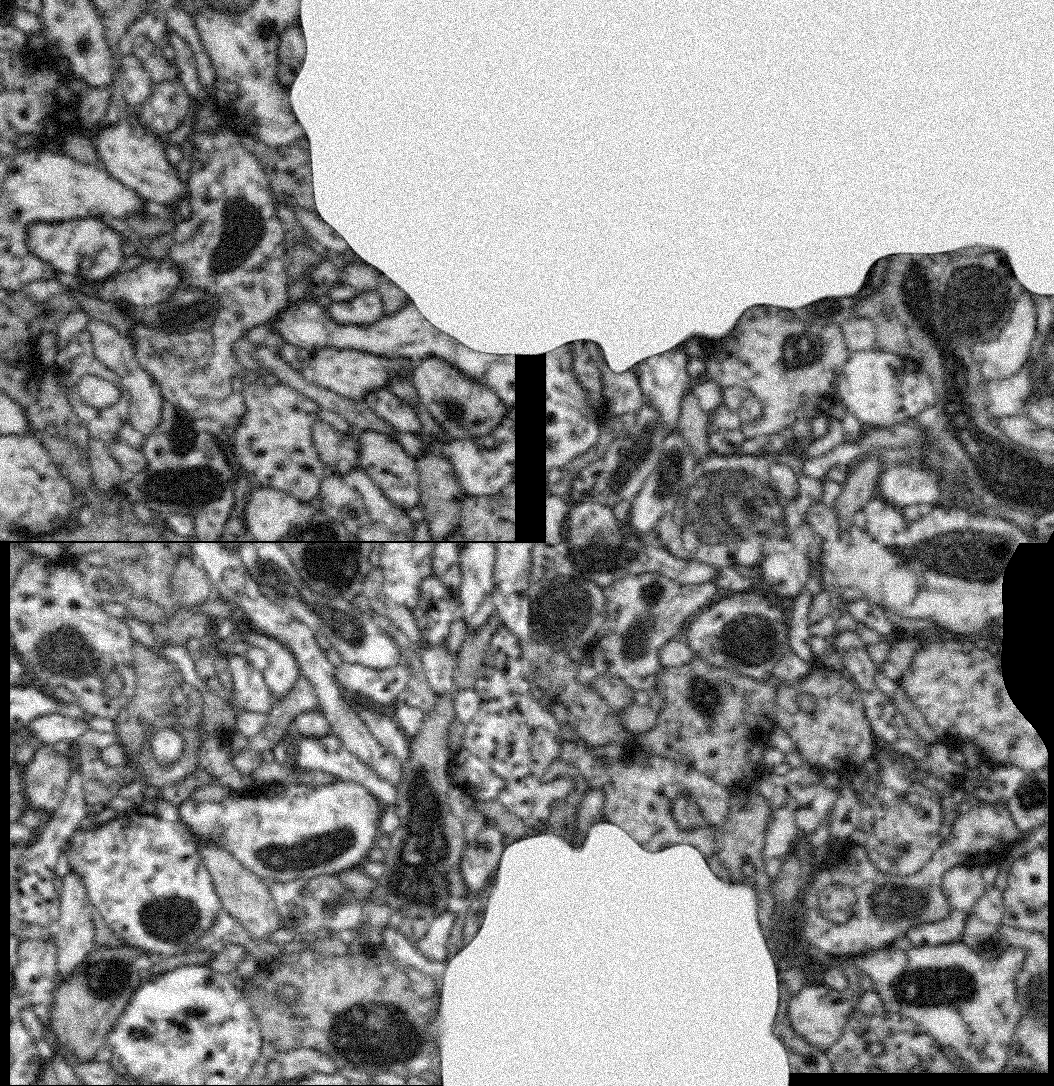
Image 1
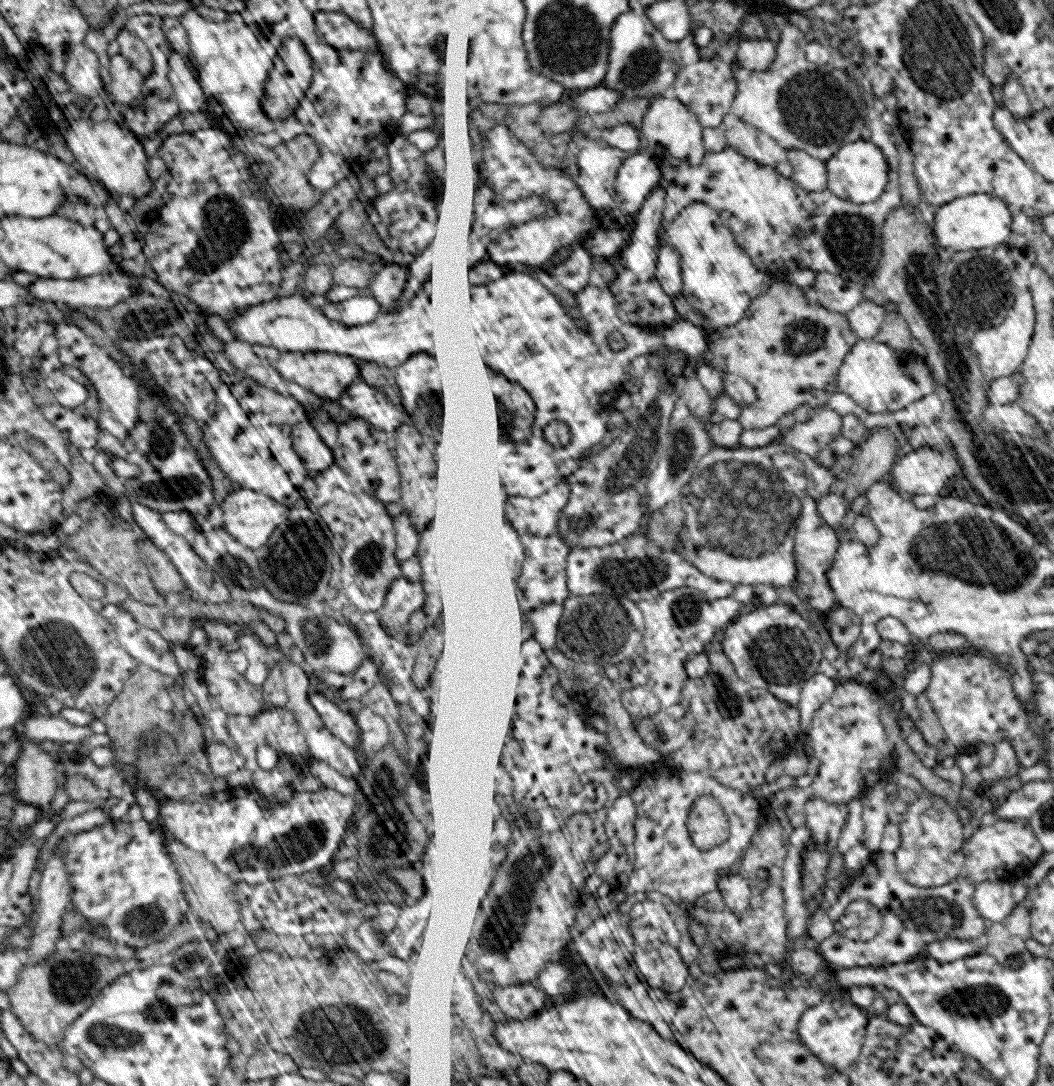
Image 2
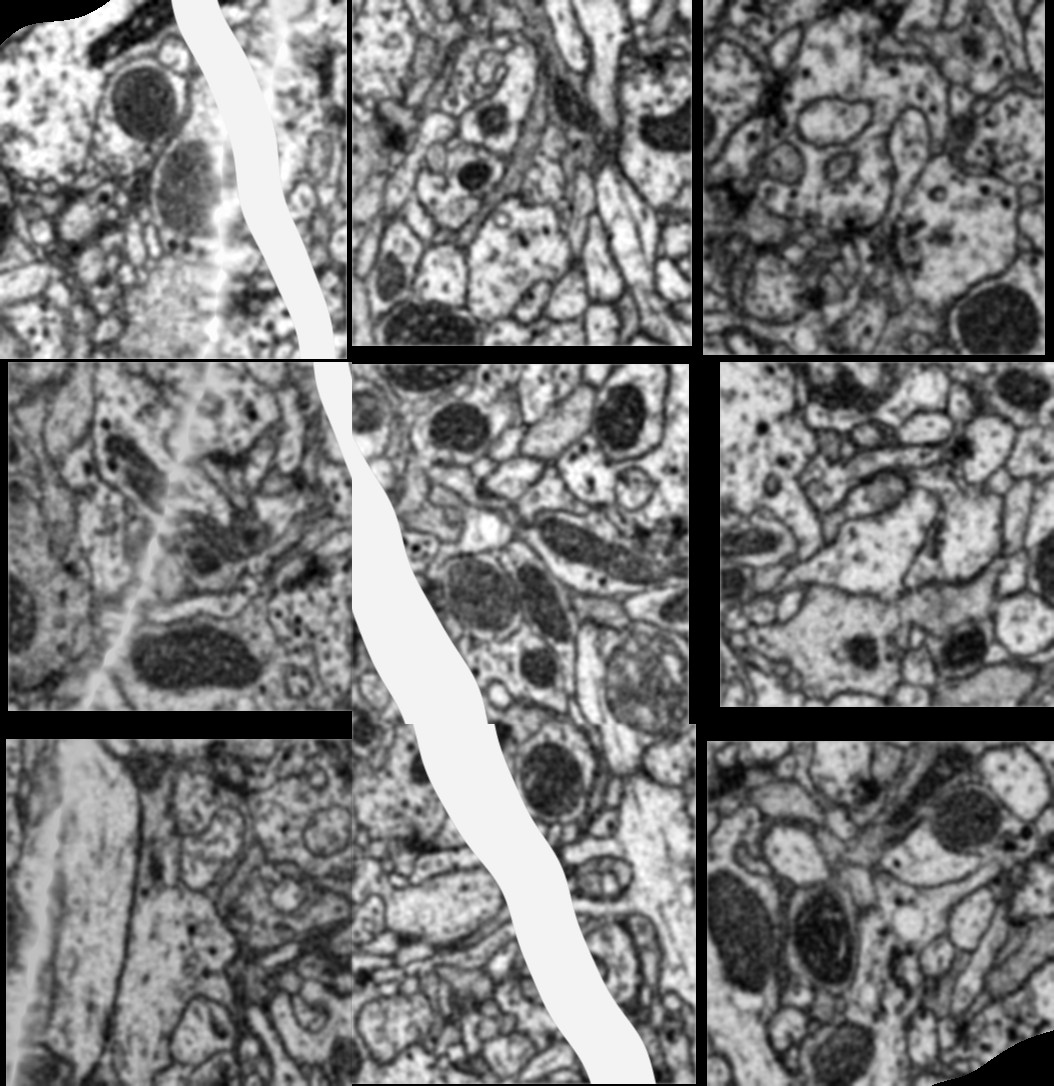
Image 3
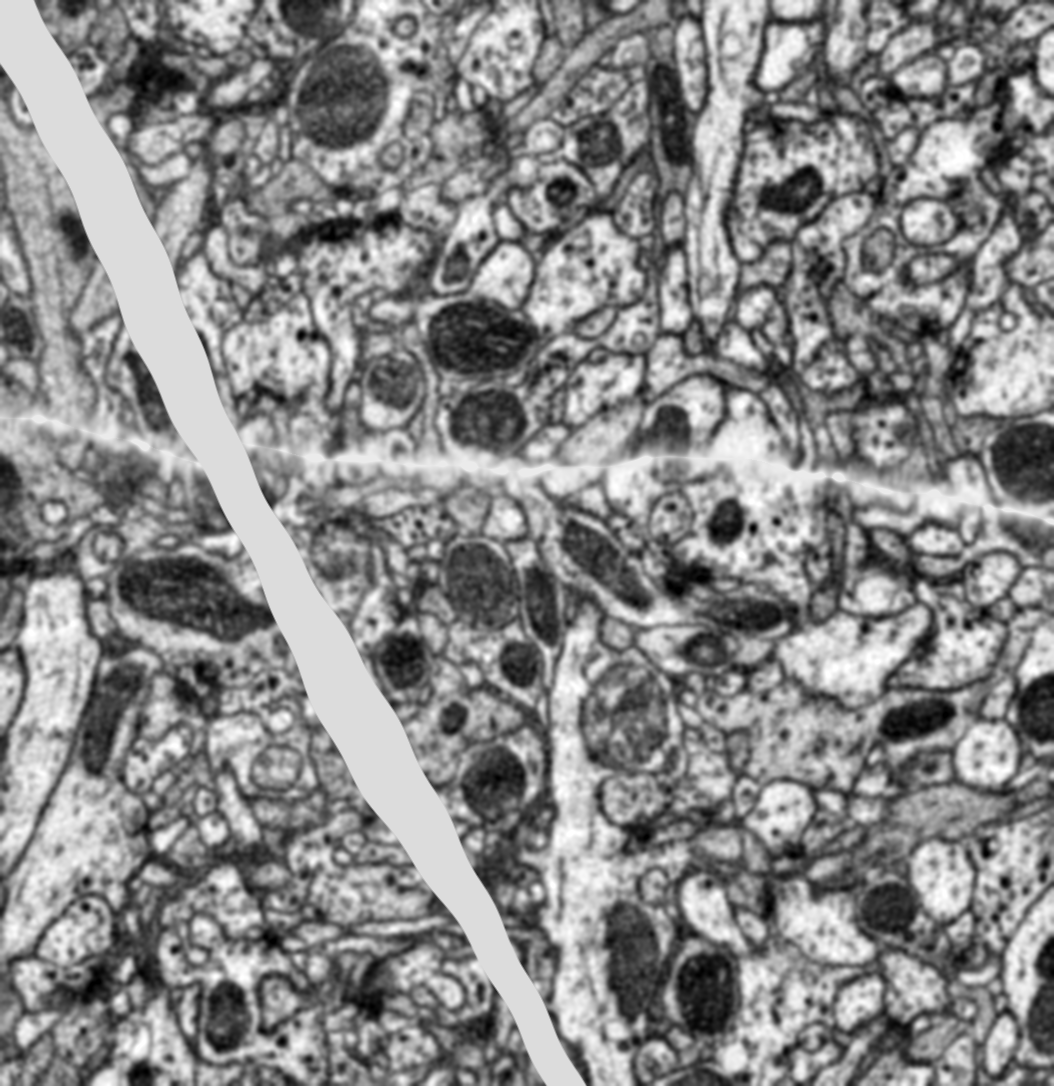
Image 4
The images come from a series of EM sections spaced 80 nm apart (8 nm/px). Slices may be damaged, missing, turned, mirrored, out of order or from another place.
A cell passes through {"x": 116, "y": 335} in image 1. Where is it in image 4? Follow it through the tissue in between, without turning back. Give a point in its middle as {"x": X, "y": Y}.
{"x": 600, "y": 146}

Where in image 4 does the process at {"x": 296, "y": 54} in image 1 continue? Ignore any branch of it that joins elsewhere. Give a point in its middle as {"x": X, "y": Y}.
{"x": 928, "y": 223}

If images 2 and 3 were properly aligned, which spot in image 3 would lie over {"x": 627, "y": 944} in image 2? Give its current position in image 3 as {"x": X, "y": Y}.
{"x": 199, "y": 818}

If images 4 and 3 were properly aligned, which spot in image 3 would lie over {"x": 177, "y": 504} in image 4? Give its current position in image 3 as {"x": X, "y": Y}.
{"x": 174, "y": 568}

